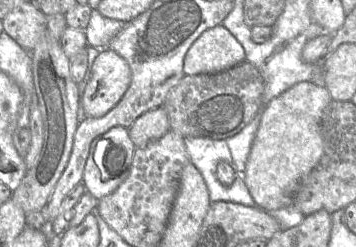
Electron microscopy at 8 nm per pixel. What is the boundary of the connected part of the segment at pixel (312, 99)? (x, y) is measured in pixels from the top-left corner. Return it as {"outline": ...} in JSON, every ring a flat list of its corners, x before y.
{"outline":[[300,82,265,106,243,174,256,206,271,211,293,205,293,198,305,177,315,168,324,152,321,119,332,101,324,85]]}

